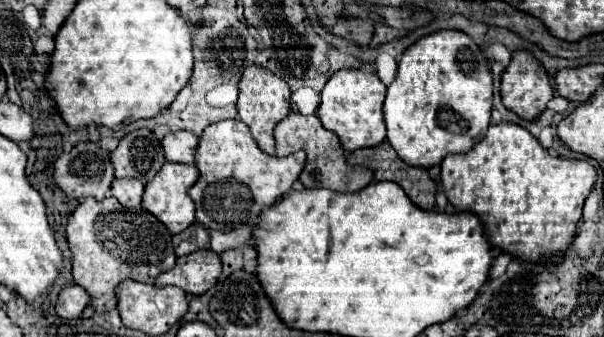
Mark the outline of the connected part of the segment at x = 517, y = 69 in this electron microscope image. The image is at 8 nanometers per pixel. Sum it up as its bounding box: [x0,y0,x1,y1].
[501,49,553,119]

